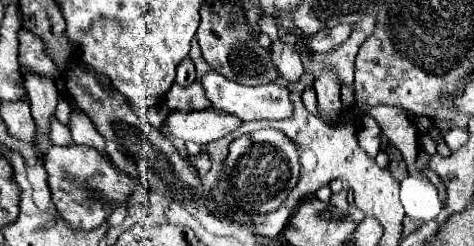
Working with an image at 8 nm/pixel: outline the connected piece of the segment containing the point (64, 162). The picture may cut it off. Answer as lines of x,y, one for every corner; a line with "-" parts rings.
51,145
45,157
45,169
53,205
71,229
97,229
119,203
131,203
141,187
141,179
127,171
119,171
103,153
85,145

